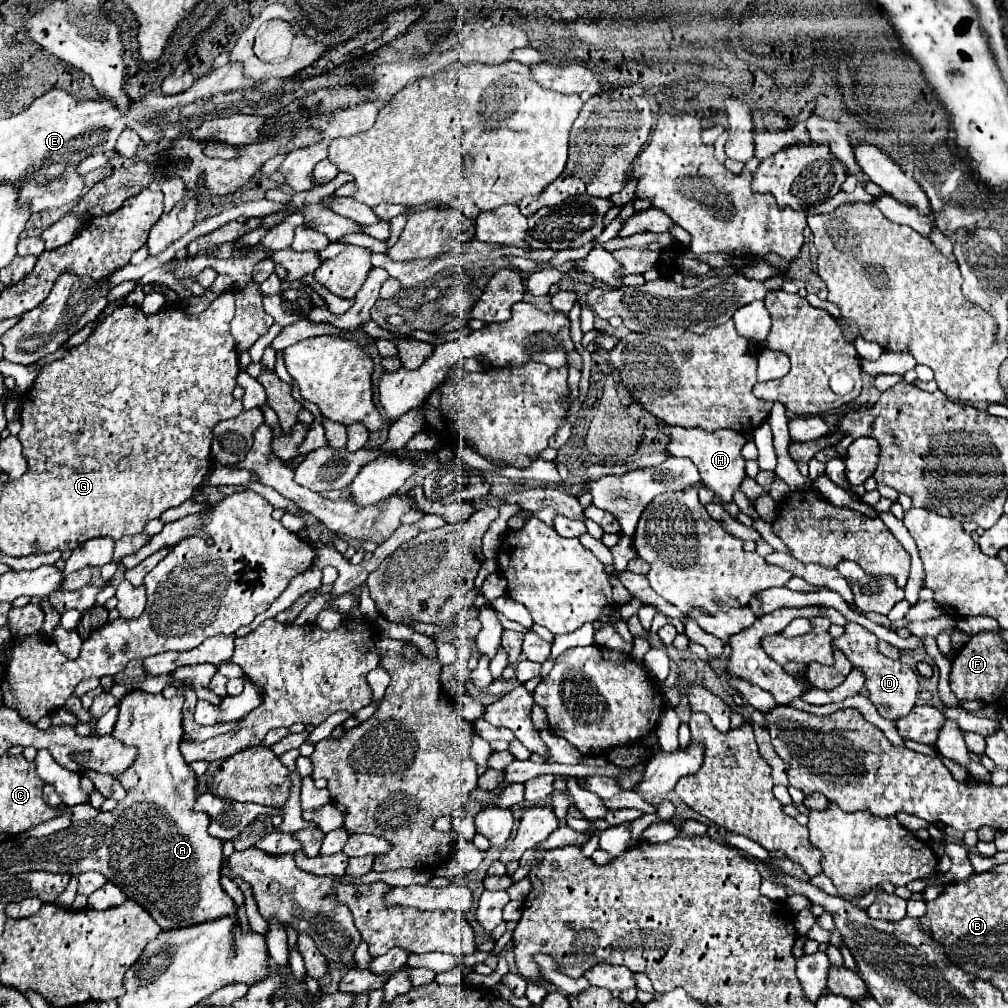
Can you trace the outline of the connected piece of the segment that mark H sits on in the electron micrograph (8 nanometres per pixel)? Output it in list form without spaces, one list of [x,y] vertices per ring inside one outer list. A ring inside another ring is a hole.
[[[661,426],[671,442],[667,444],[667,454],[691,458],[701,474],[701,482],[713,490],[715,498],[721,502],[733,502],[733,494],[739,488],[745,474],[745,460],[741,458],[741,446],[745,444],[745,434],[735,430],[717,430],[707,432],[701,428],[681,428],[681,426]]]

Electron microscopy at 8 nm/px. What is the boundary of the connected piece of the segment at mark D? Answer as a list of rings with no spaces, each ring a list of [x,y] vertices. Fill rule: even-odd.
[[[849,622],[845,624],[845,634],[833,640],[833,648],[841,650],[847,656],[847,660],[853,664],[853,668],[859,668],[863,672],[867,698],[873,702],[873,706],[879,710],[883,718],[897,720],[901,716],[907,716],[913,710],[917,696],[919,696],[919,676],[907,664],[883,656],[877,650],[875,634],[871,634],[859,624]]]

